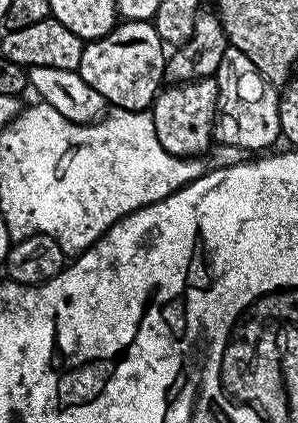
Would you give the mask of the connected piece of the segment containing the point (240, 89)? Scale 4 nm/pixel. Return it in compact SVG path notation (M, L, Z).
M228 48L222 55L222 63L218 67L215 76L218 83L218 103L216 104L216 123L214 126L214 137L217 142L230 145L233 150L238 148L248 148L251 151L268 151L277 140L281 140L280 132L280 93L277 86L272 85L242 51Z

